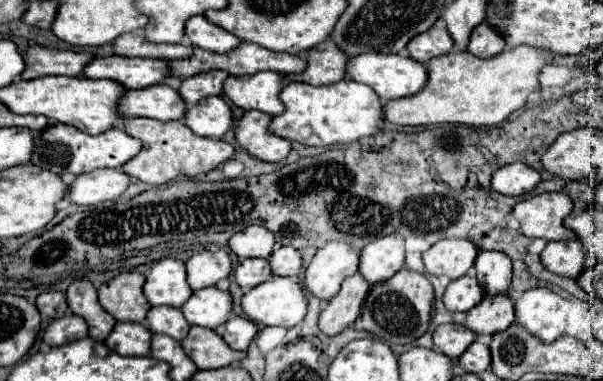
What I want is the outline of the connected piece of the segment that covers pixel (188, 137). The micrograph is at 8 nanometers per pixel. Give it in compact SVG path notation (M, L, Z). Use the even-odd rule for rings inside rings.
M126 118L122 120L122 126L126 134L142 142L142 150L132 160L128 160L128 164L124 164L122 170L130 178L136 178L150 186L168 184L174 178L178 178L178 174L188 176L188 178L206 174L208 170L214 170L218 164L230 160L234 154L234 148L228 142L196 136L190 128L184 128L182 120L160 122L152 118Z

